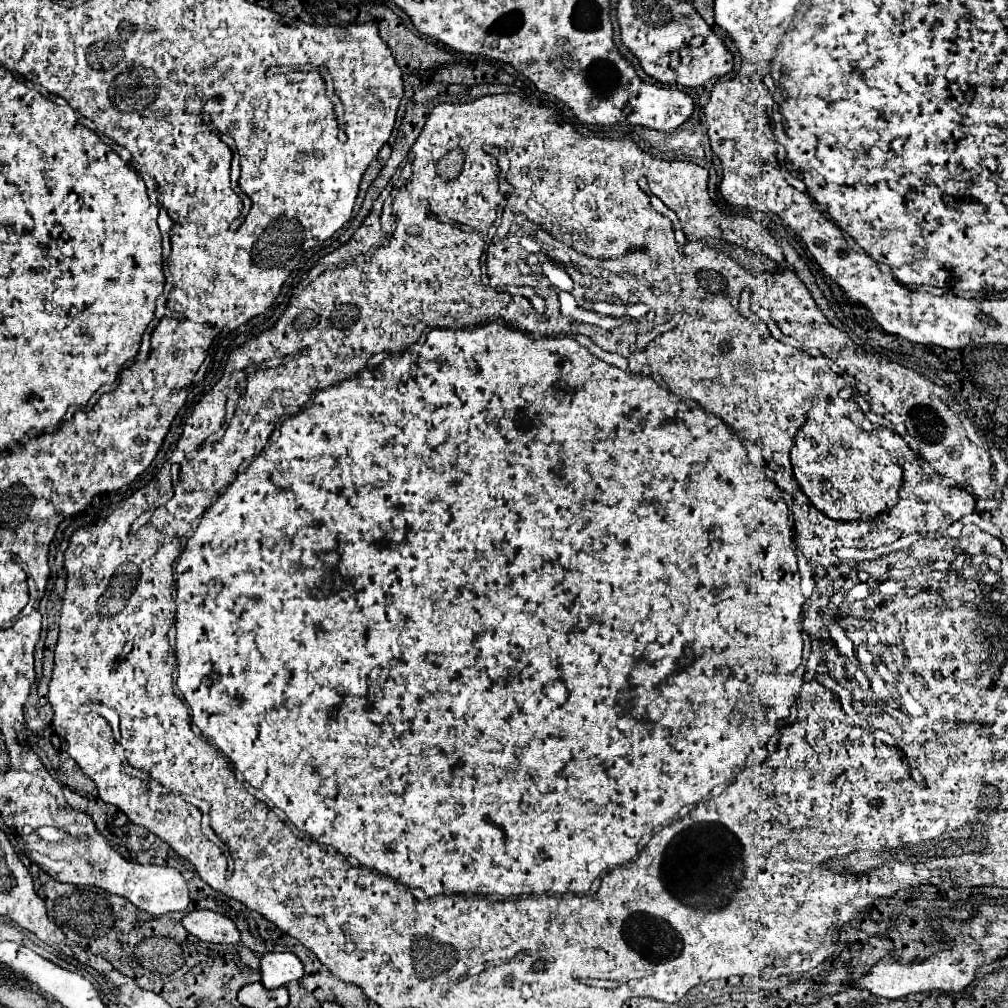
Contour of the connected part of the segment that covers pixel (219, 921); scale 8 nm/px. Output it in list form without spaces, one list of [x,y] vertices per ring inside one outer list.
[[[195,910],[183,916],[183,926],[189,934],[199,940],[217,942],[217,944],[237,944],[239,932],[237,926],[223,914],[211,910]]]

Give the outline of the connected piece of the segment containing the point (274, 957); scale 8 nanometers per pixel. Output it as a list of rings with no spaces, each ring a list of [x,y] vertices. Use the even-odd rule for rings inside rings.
[[[265,952],[261,954],[261,984],[269,990],[287,986],[303,976],[301,960],[291,952]]]

